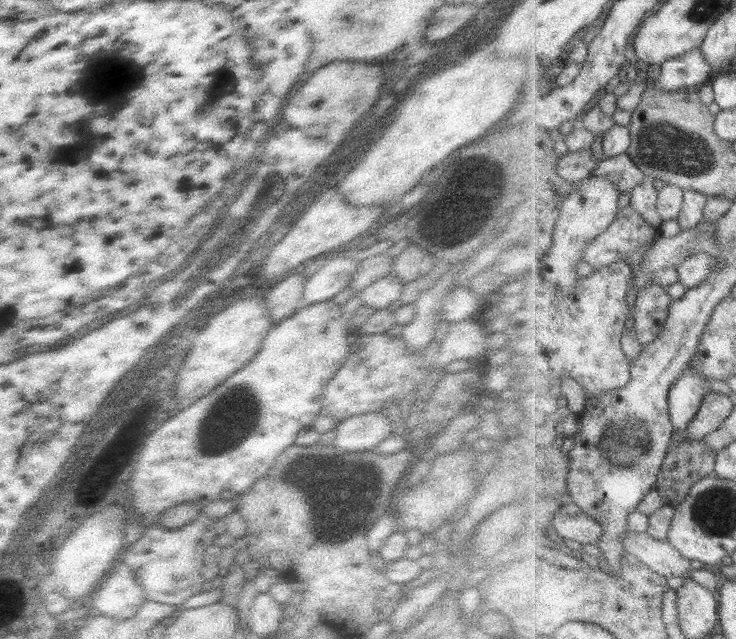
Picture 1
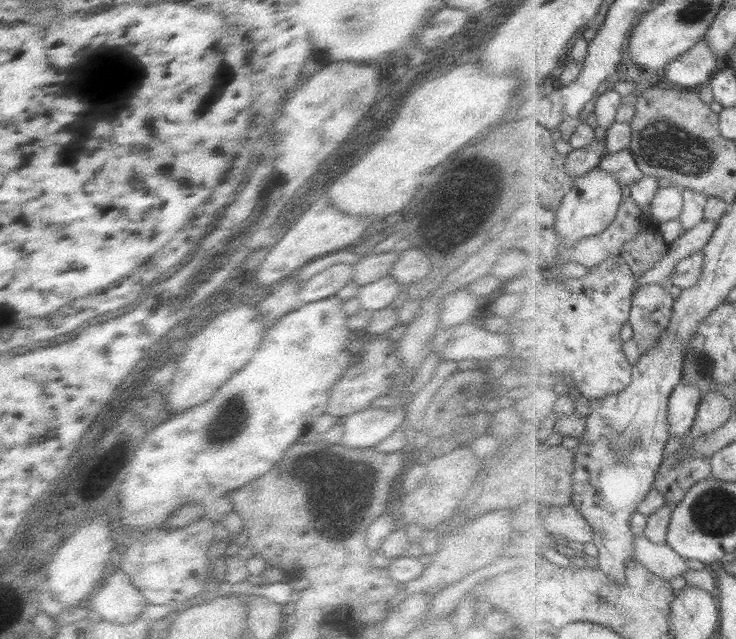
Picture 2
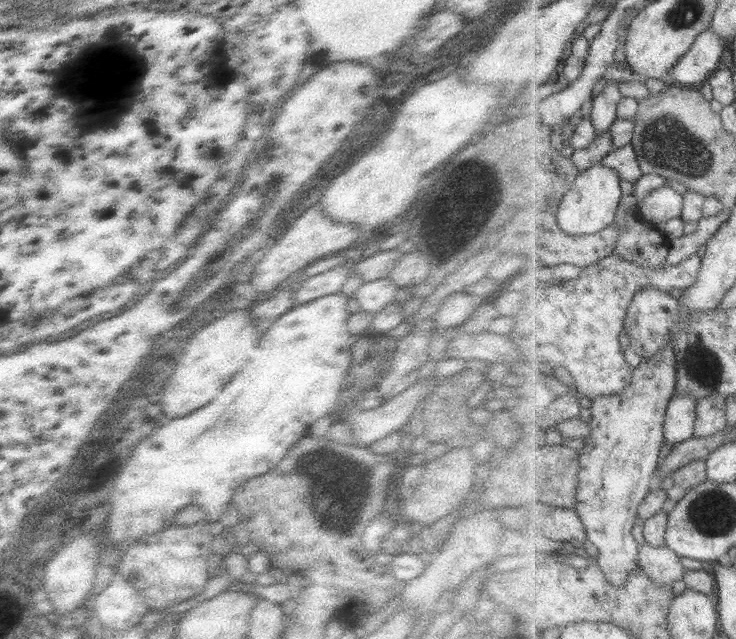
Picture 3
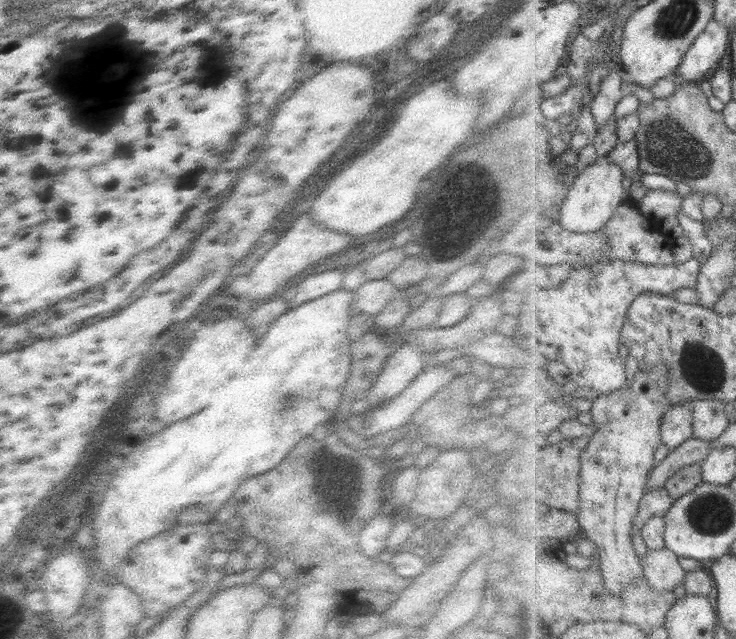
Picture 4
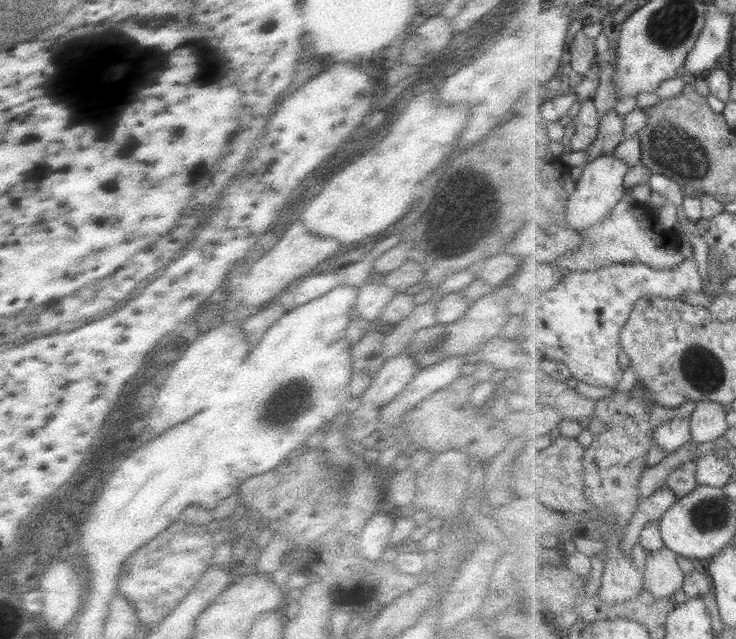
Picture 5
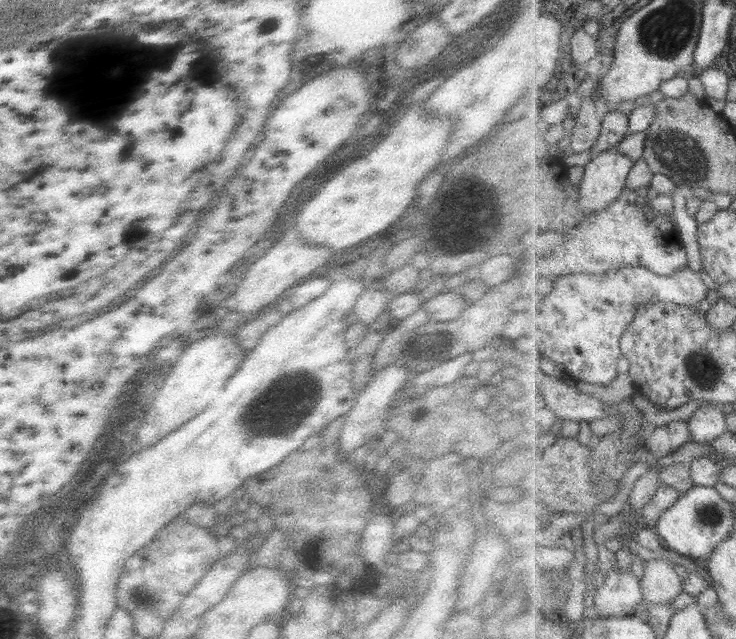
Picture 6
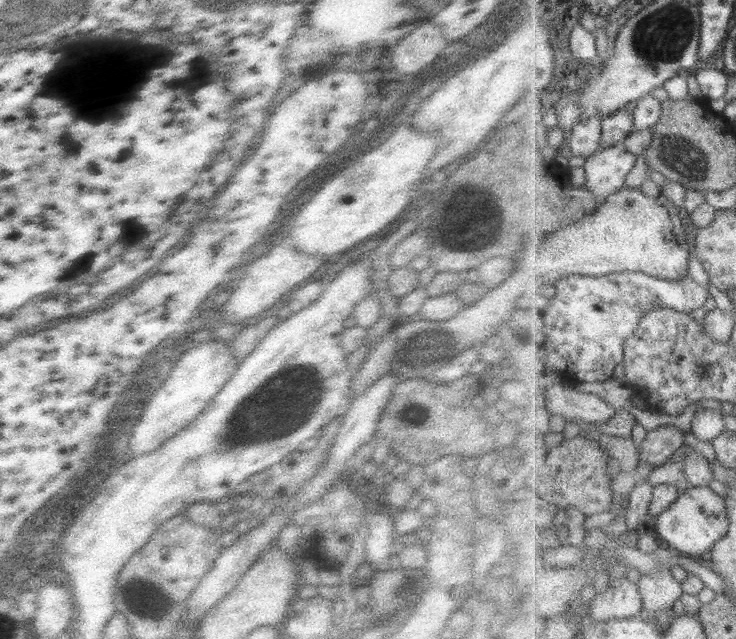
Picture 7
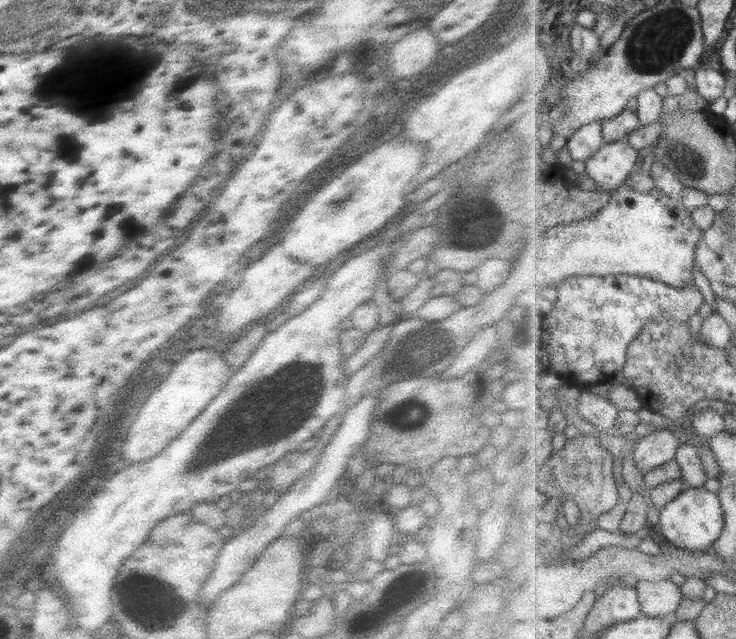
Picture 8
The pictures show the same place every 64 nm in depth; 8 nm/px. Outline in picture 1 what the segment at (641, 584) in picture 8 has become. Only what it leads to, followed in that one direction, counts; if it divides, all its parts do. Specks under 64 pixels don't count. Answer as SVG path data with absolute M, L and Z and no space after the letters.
M629 531L624 539L627 554L636 556L665 577L687 577L691 572L691 558L686 558L669 539L654 538L649 531Z

